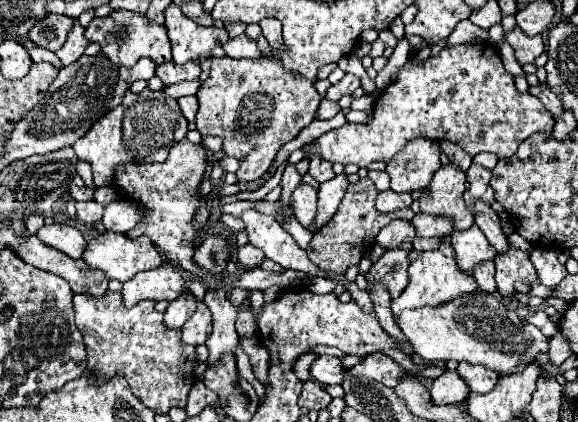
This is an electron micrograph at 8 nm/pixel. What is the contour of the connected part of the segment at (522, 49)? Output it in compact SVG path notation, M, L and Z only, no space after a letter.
M513 28L505 40L515 50L515 58L521 66L535 62L535 58L545 52L545 44L543 44L541 36L525 36L519 28Z

